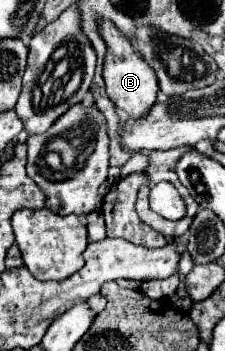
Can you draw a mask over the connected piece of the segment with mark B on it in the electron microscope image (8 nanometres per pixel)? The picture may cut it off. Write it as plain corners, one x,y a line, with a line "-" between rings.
105,20
105,24
101,24
101,38
107,44
103,78
105,78
105,88
107,88
109,98
113,100
113,104
117,108
127,112
129,118
145,116
151,110
151,106
155,104
155,98
159,92
159,84
157,84
157,76
155,76
153,68
149,68
149,64
145,64
145,60
137,54
133,44
129,40
125,40
125,36
121,36
121,32
117,32
117,28
113,28
113,24
109,24
109,20

